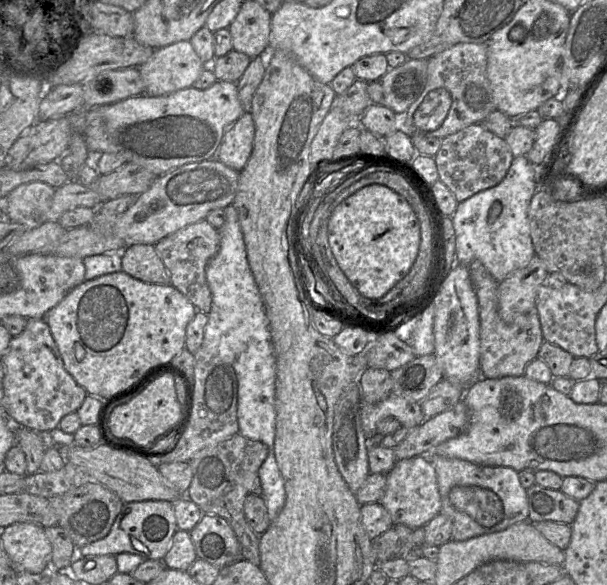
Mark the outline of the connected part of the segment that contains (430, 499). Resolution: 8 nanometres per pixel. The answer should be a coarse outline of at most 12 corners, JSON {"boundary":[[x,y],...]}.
{"boundary":[[427,455],[397,460],[380,503],[415,530],[441,510]]}

